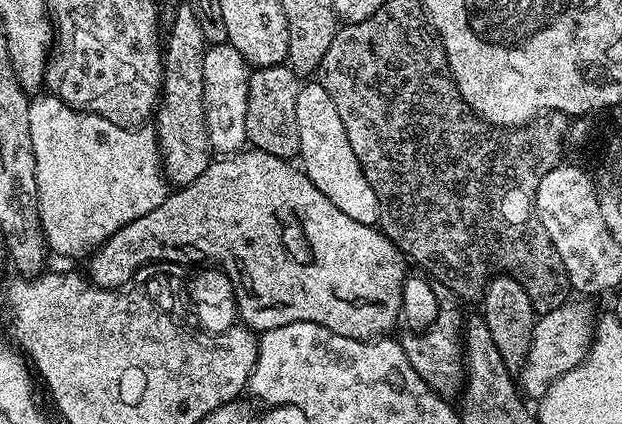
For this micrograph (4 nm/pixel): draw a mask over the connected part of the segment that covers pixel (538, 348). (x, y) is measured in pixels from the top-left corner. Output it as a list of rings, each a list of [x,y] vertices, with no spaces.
[[[567,300],[560,308],[547,310],[535,321],[530,347],[526,353],[526,363],[520,371],[520,390],[523,395],[541,396],[564,372],[579,365],[590,351],[594,340],[596,314],[590,311],[589,301]]]

